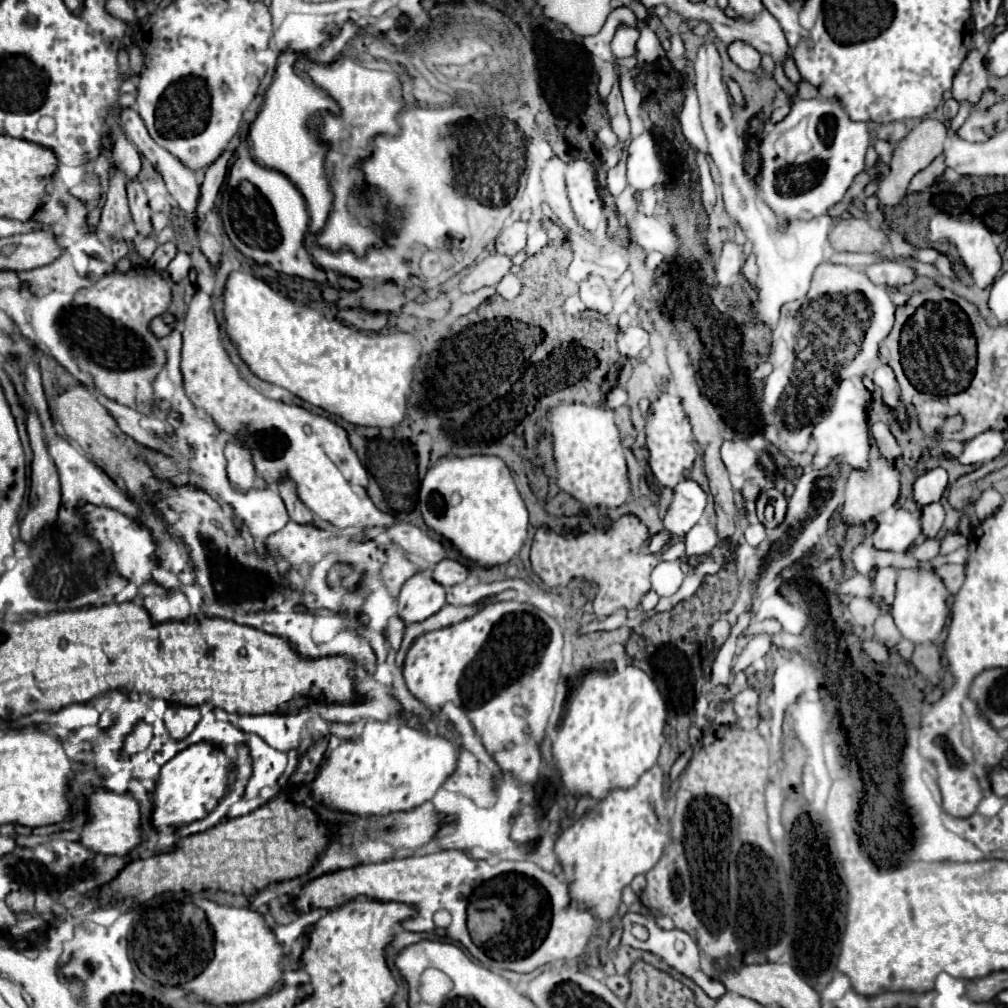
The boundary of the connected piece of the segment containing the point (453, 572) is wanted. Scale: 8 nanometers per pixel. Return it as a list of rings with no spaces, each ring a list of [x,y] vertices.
[[[442,559],[432,567],[432,579],[444,587],[462,583],[466,577],[468,577],[468,569],[454,559]]]

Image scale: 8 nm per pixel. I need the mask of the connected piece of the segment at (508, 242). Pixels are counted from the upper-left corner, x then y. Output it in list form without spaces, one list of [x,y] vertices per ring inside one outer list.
[[[516,223],[510,227],[504,227],[496,239],[496,251],[508,257],[514,257],[518,251],[526,247],[526,229],[524,223]]]

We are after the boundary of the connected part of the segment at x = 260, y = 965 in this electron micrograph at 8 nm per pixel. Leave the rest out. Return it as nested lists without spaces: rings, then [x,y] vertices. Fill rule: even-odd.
[[[208,899],[194,901],[208,917],[214,929],[214,957],[208,967],[194,977],[192,981],[184,983],[184,989],[196,993],[204,1001],[212,1003],[246,1003],[260,999],[270,993],[270,989],[282,977],[280,961],[282,961],[282,947],[276,941],[272,929],[264,925],[264,917],[252,909],[238,909],[228,905],[218,905]]]

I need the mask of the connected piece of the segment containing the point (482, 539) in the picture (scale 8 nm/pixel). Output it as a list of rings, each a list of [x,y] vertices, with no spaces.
[[[492,455],[440,459],[422,481],[418,509],[432,531],[450,541],[462,557],[486,569],[512,561],[528,535],[528,511],[510,469]]]

